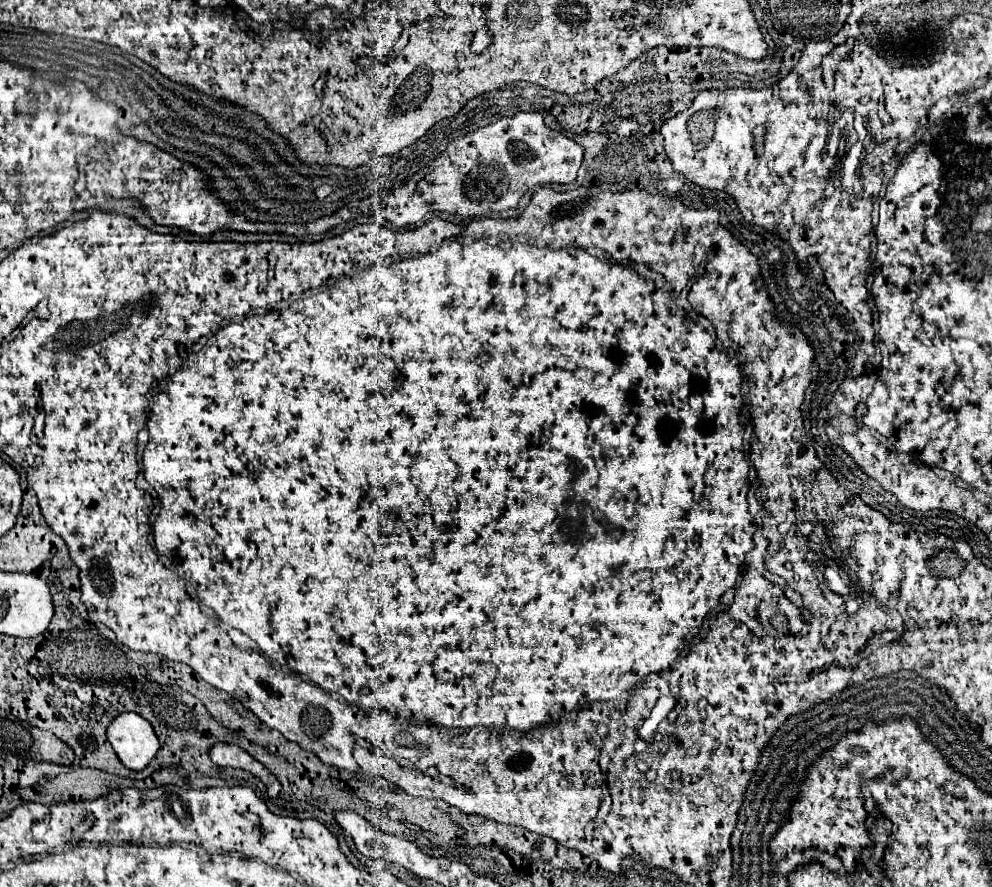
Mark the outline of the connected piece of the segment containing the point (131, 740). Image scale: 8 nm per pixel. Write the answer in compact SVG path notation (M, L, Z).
M121 713L107 729L109 743L127 769L145 769L159 753L161 743L147 719L137 713Z

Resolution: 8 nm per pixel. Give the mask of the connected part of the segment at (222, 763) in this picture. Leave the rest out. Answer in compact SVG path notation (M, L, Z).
M217 743L211 747L209 755L211 755L211 761L217 763L219 767L243 769L243 771L249 771L255 777L259 777L265 783L269 797L279 795L281 783L277 781L277 777L265 765L261 765L257 759L253 759L245 749L241 749L237 745L229 745L229 743Z

